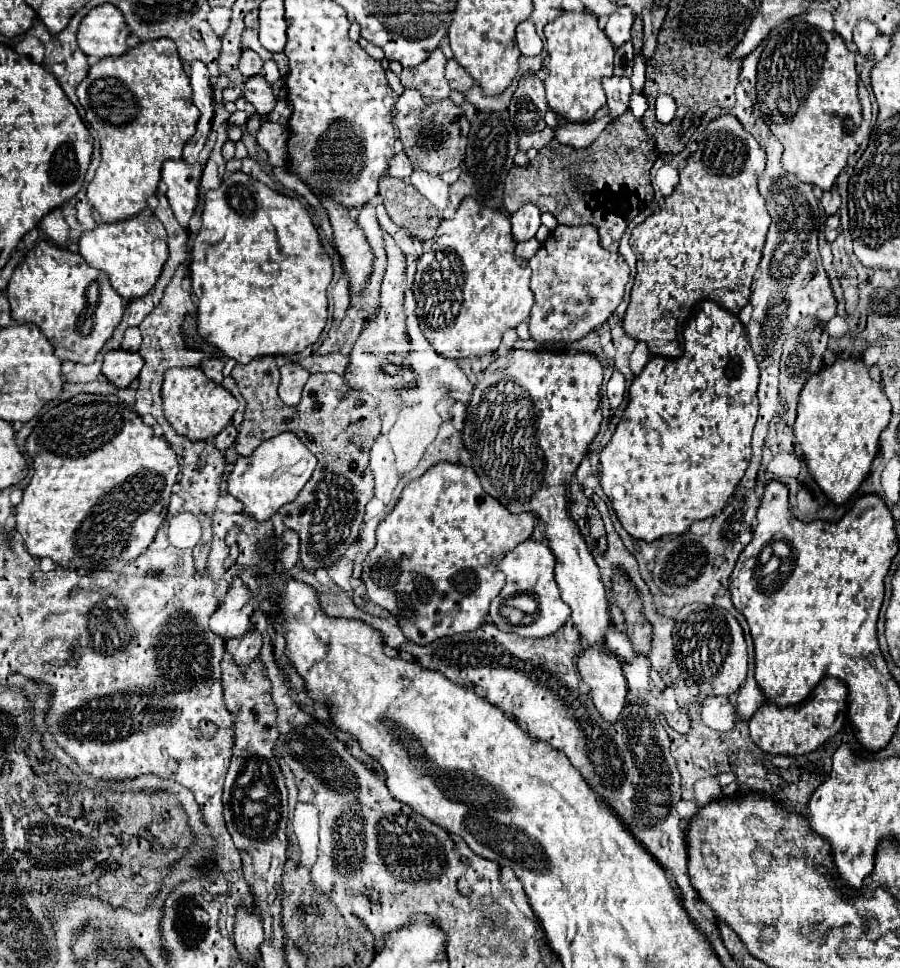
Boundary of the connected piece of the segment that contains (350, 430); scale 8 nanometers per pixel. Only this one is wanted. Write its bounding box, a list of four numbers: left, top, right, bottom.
[231,357,381,571]

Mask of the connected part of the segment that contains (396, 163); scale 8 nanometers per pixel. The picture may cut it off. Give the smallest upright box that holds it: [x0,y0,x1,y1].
[387,153,413,179]

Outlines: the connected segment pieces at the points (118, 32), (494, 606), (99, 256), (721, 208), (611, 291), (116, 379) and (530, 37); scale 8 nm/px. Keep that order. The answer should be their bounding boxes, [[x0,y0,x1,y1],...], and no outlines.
[[77,5,129,59],[489,541,569,637],[79,215,169,301],[623,115,771,355],[529,225,629,343],[103,351,143,389],[517,19,543,55]]

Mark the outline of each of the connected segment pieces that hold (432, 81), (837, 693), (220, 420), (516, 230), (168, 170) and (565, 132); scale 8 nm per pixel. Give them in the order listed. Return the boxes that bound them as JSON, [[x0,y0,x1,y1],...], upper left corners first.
[[401,49,451,103],[749,677,847,755],[163,367,237,441],[511,205,541,243],[163,161,201,229],[555,117,609,147]]

